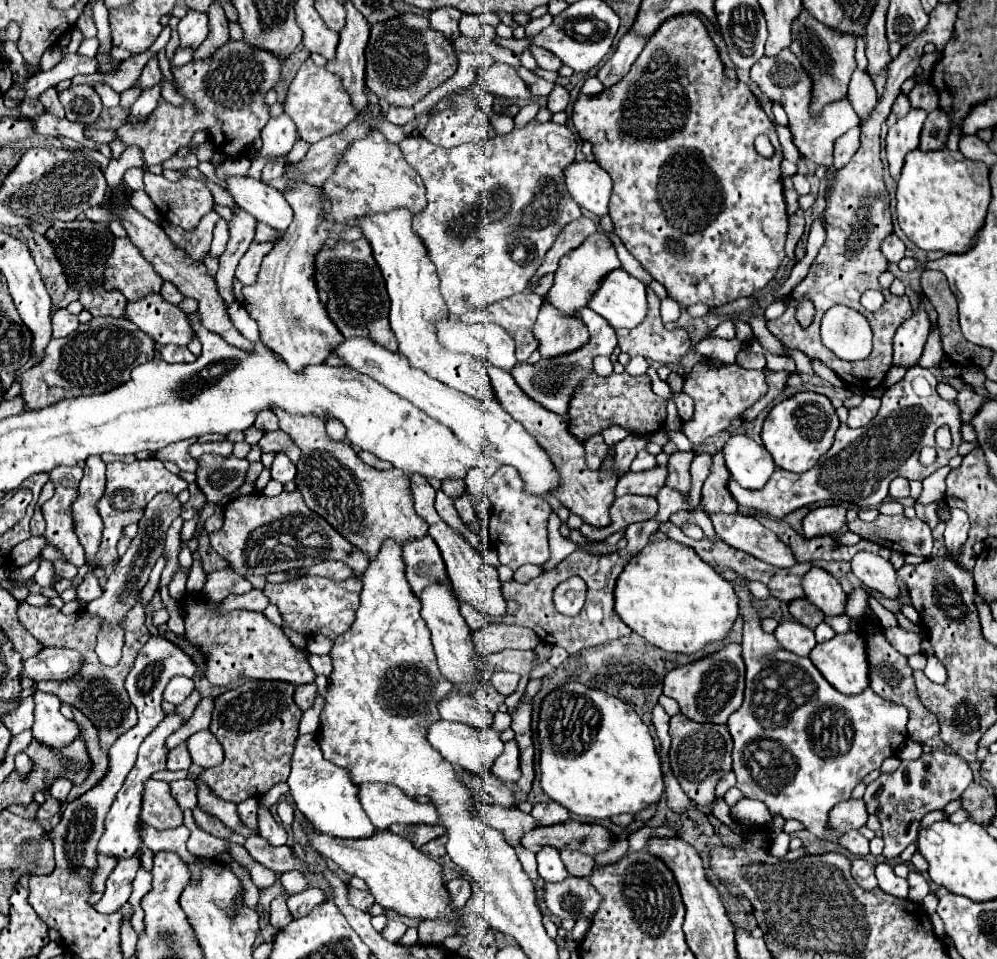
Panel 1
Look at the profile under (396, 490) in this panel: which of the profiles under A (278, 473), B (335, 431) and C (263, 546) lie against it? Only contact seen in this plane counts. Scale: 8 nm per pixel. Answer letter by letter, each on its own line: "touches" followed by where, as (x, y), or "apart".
A: touches (295, 472)
B: touches (329, 437)
C: touches (331, 525)

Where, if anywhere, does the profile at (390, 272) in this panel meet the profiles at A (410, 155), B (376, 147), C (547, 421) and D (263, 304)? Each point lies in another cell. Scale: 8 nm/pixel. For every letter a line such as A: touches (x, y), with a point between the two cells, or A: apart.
A: touches (432, 262)
B: touches (383, 211)
C: touches (492, 387)
D: touches (359, 230)

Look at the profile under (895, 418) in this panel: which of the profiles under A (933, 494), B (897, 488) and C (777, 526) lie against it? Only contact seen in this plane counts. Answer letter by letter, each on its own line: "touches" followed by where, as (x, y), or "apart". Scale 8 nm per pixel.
A: touches (934, 471)
B: touches (892, 480)
C: touches (768, 515)

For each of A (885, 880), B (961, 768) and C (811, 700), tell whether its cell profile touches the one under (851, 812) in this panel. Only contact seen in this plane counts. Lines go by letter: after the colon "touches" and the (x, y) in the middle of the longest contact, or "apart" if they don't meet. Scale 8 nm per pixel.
A: apart
B: touches (866, 806)
C: touches (830, 812)

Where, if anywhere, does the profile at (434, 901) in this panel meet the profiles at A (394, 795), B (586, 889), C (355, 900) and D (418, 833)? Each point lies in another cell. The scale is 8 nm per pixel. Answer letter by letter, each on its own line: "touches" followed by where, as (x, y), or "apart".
A: touches (383, 829)
B: apart
C: touches (372, 895)
D: touches (406, 839)

